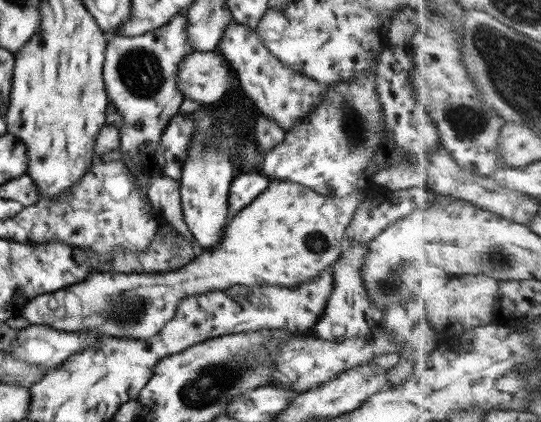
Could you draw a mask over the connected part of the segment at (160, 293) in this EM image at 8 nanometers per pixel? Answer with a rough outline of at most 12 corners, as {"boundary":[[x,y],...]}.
{"boundary":[[293,182],[171,273],[98,272],[36,295],[30,325],[147,341],[179,300],[293,287],[333,265],[354,209]]}

